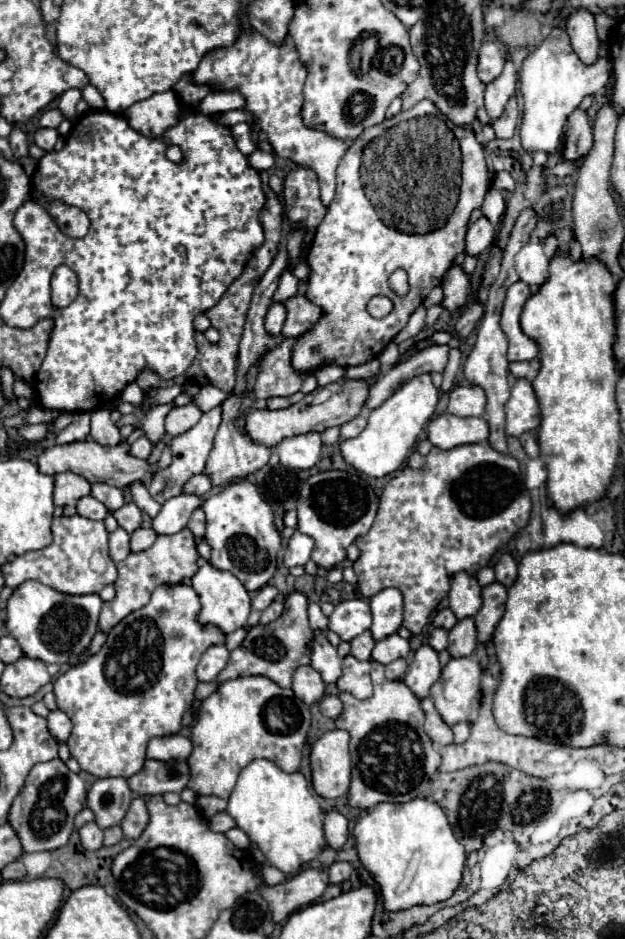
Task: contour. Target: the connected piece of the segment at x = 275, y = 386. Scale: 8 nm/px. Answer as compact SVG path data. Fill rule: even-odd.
M287 338L281 342L281 346L275 346L271 352L267 352L257 376L255 398L291 396L301 390L301 384L307 374L299 374L289 366L293 342L293 338Z

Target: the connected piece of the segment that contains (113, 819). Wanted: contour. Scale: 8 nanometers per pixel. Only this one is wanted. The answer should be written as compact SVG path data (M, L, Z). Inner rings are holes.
M99 778L93 782L87 794L87 806L95 812L97 824L101 828L115 826L123 820L133 792L125 778Z

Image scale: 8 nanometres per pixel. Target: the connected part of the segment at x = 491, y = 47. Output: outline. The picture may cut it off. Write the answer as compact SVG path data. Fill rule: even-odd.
M485 42L479 50L479 78L483 84L489 84L491 80L495 80L505 64L505 54L503 50L497 46L497 42Z

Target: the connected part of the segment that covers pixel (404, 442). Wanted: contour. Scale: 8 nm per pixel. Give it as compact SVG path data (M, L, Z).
M429 374L415 376L393 396L389 396L379 408L371 410L367 428L357 438L339 444L343 460L371 478L383 478L387 474L397 472L413 452L421 432L425 430L425 424L431 420L437 408L437 402L439 402L439 390L433 386L431 376Z

